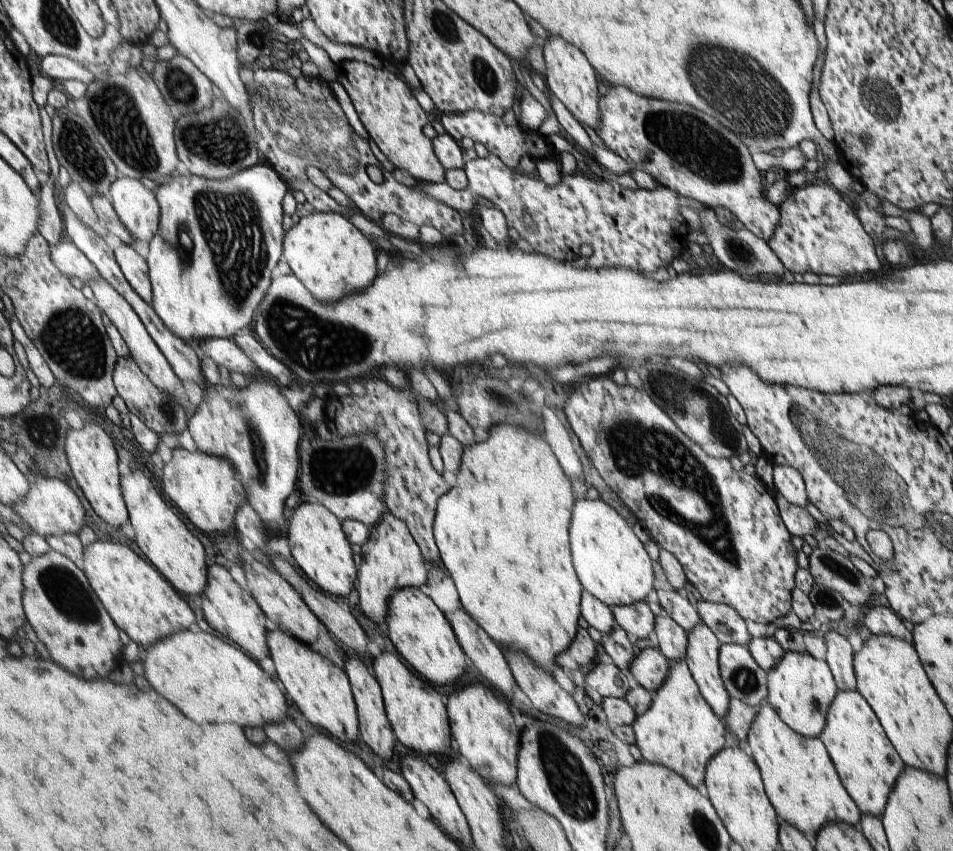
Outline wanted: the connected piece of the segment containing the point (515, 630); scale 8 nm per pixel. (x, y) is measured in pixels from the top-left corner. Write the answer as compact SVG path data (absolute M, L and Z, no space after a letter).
M500 423L489 428L486 440L474 442L470 446L463 446L461 463L456 473L456 486L450 487L448 492L438 499L435 521L433 522L433 534L440 551L439 557L455 582L463 609L486 631L486 634L498 646L521 650L538 666L541 666L549 673L554 673L553 668L558 667L558 664L554 662L554 655L565 652L567 646L576 636L579 627L578 620L580 620L581 616L581 598L584 588L573 565L569 541L571 514L576 502L572 493L572 483L566 473L562 472L554 452L550 450L548 442L542 436L544 436L542 431L529 431L524 427Z

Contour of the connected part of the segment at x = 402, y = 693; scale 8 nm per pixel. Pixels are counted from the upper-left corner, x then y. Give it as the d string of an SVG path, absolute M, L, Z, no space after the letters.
M386 650L373 658L373 668L383 694L385 711L396 738L410 750L422 752L422 755L450 752L453 736L447 708L440 694L432 690L427 680L422 680L411 672L406 667L406 662L402 662L402 658L398 658L394 650Z

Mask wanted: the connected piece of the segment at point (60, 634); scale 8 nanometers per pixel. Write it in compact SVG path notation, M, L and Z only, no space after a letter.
M54 550L32 557L23 577L25 615L54 662L78 678L108 678L122 658L122 642L117 623L84 573L73 559Z

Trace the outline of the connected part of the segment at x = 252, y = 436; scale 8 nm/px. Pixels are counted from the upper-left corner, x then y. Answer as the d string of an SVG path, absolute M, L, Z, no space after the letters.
M266 376L248 377L244 388L232 383L218 382L207 384L204 388L203 400L190 417L188 430L199 451L209 455L224 457L231 462L235 471L241 476L245 486L248 502L257 510L270 536L286 532L284 505L286 498L296 490L298 480L298 442L300 442L300 420L296 412L290 408L288 400L282 396L280 388L274 380L266 380Z

